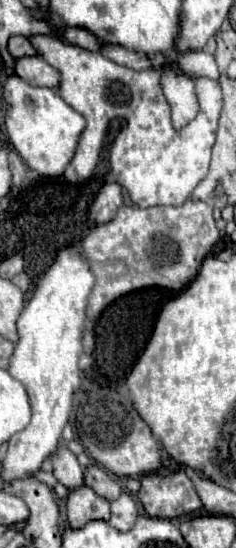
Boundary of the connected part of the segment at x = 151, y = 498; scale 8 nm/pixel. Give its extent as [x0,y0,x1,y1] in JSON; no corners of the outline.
[138,470,202,518]

